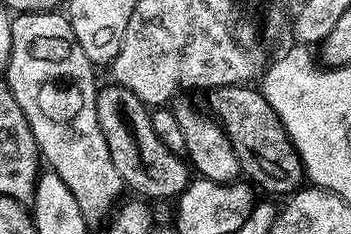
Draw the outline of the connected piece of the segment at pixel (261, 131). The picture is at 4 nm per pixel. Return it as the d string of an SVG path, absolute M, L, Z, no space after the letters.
M255 85L218 86L207 91L206 98L211 117L215 118L226 132L234 148L234 156L238 156L241 175L253 187L261 191L264 189L268 194L291 196L305 185L302 160L292 147L292 141L282 128L278 116Z

